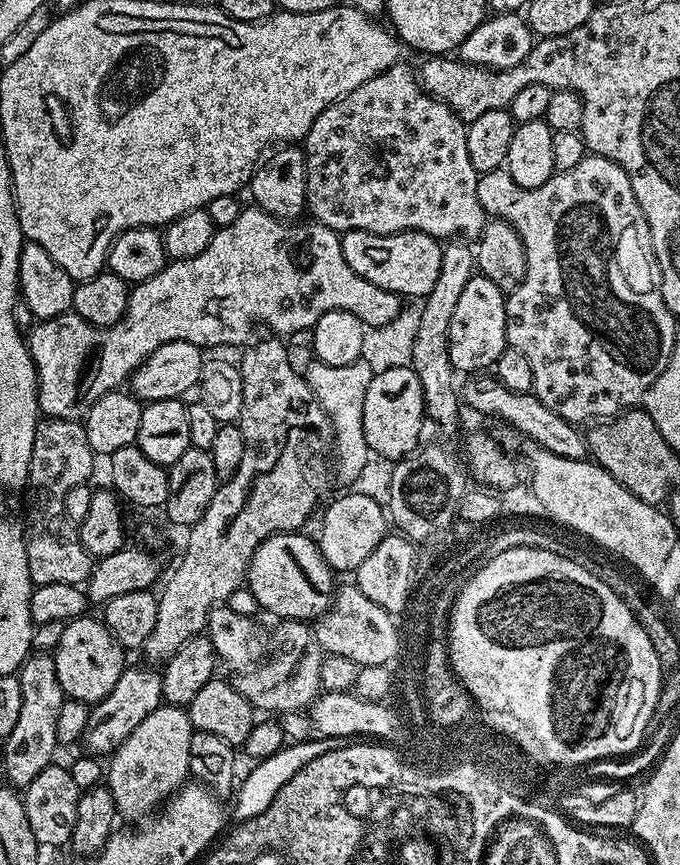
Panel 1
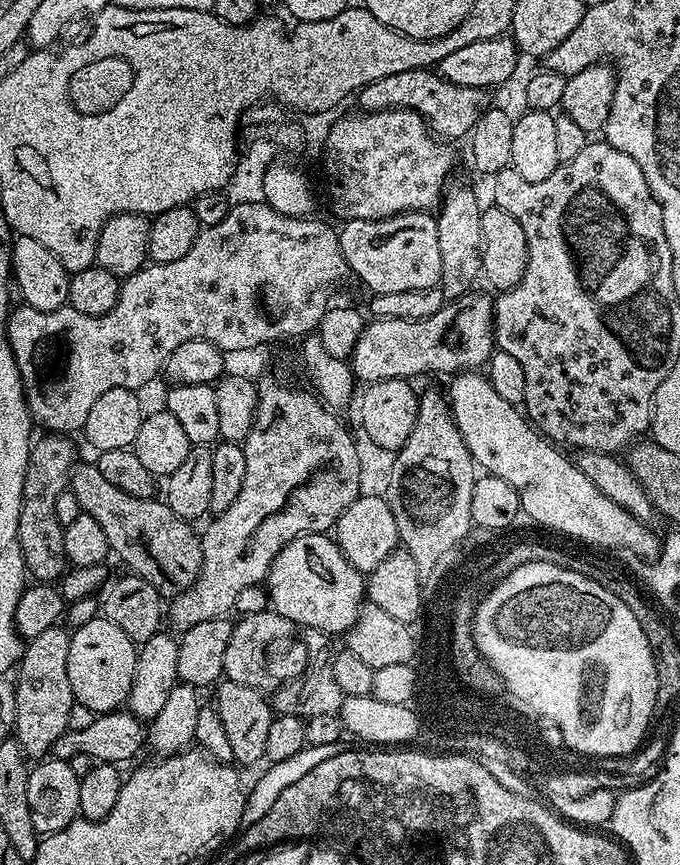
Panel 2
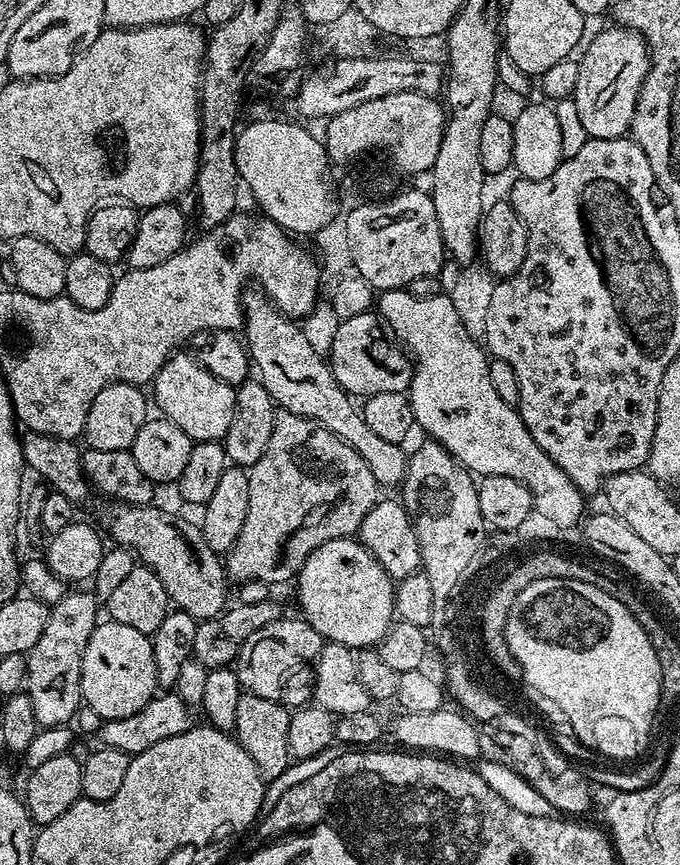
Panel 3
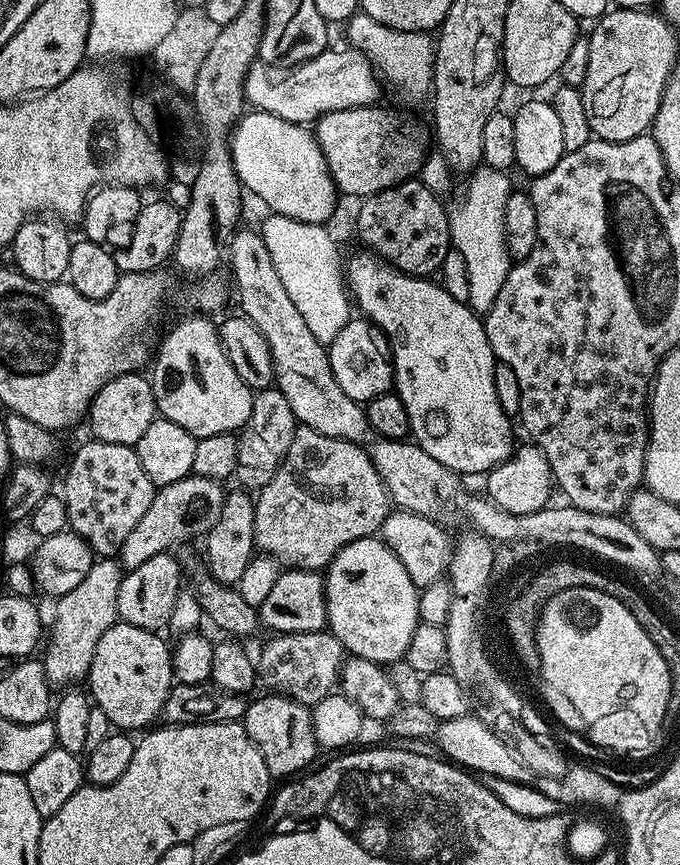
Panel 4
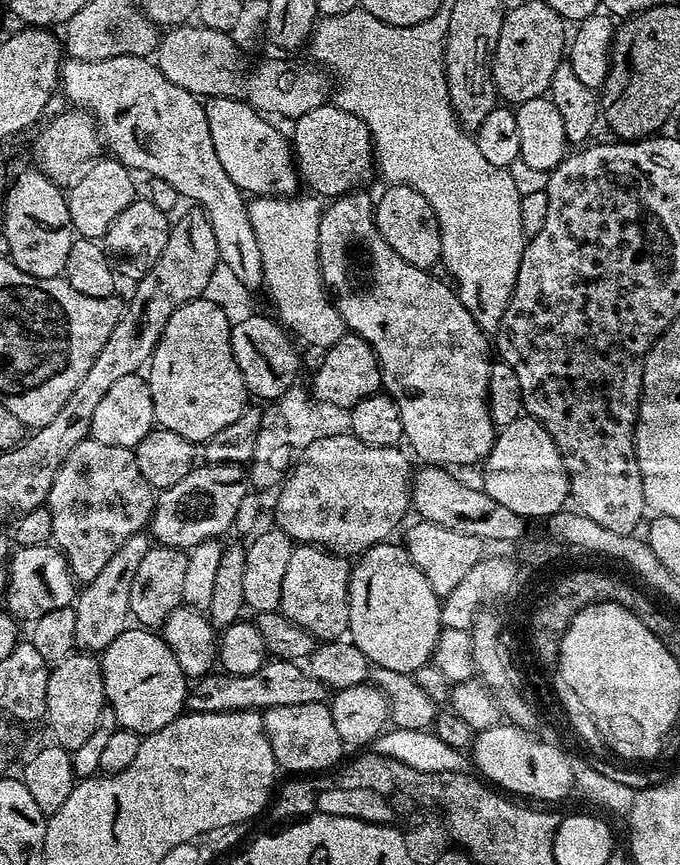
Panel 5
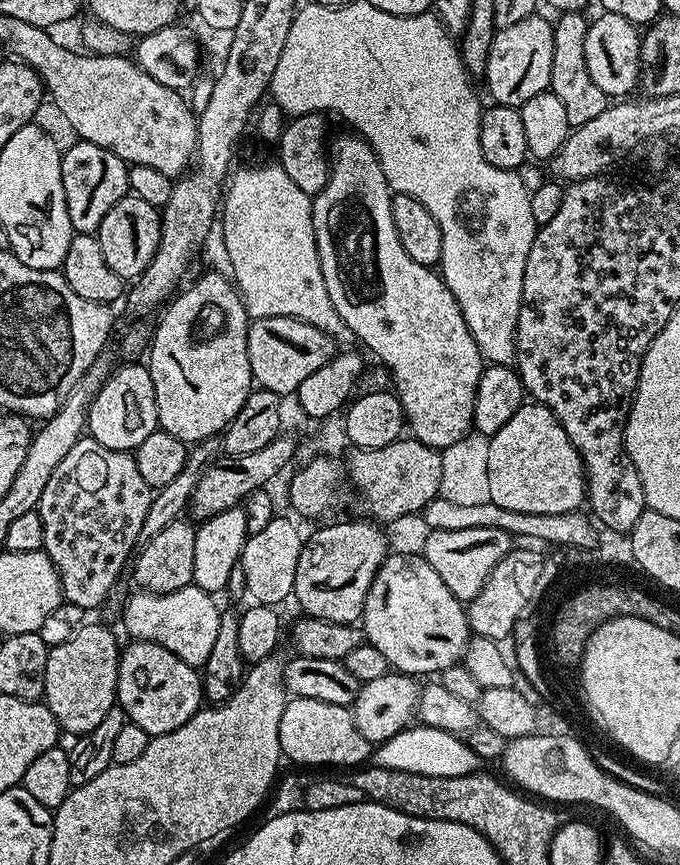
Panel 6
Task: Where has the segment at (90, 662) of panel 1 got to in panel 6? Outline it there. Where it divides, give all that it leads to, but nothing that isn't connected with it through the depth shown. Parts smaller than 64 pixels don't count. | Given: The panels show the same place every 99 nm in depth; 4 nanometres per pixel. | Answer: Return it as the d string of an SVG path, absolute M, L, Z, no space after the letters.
M133 639L131 643L120 654L116 683L118 707L131 723L142 726L150 738L178 730L178 726L182 726L202 707L204 686L201 673L154 642Z

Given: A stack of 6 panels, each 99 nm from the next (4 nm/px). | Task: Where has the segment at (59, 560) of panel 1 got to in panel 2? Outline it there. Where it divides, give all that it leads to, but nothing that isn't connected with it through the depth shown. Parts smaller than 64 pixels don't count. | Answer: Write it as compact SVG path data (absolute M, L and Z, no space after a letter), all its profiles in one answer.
M44 434L41 440L39 437L33 443L32 453L28 455L22 510L18 518L18 542L22 546L22 558L24 559L27 575L36 582L59 581L69 567L68 559L64 553L64 528L54 514L54 502L58 498L58 494L69 491L72 469L78 460L76 448L68 440L71 439L64 434Z

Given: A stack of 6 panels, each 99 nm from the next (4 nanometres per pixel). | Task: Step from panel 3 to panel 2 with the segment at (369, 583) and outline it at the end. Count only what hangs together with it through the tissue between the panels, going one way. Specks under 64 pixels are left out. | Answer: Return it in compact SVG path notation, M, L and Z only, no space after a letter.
M311 532L282 546L266 581L271 611L290 618L301 629L317 628L329 634L347 633L366 604L366 580L342 554L331 535Z

